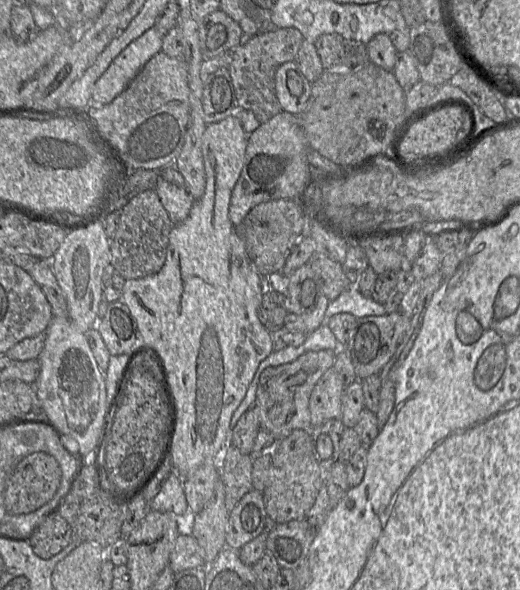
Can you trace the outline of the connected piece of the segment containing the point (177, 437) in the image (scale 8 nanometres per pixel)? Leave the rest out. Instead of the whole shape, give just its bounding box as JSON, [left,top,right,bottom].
[121,115,276,478]

